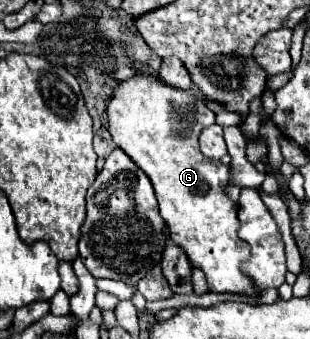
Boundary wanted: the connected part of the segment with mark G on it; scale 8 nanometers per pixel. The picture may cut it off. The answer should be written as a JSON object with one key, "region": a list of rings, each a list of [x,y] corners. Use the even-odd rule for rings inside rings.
{"region":[[[136,69],[136,75],[120,81],[108,103],[108,131],[112,141],[148,175],[158,199],[160,215],[170,227],[172,241],[186,251],[192,265],[198,265],[206,273],[212,293],[242,293],[254,297],[258,293],[252,287],[252,281],[238,267],[250,257],[250,247],[236,233],[237,205],[224,193],[230,185],[230,167],[216,159],[206,159],[198,147],[198,135],[208,125],[214,125],[214,113],[202,99],[166,85],[158,73],[148,69]]]}

